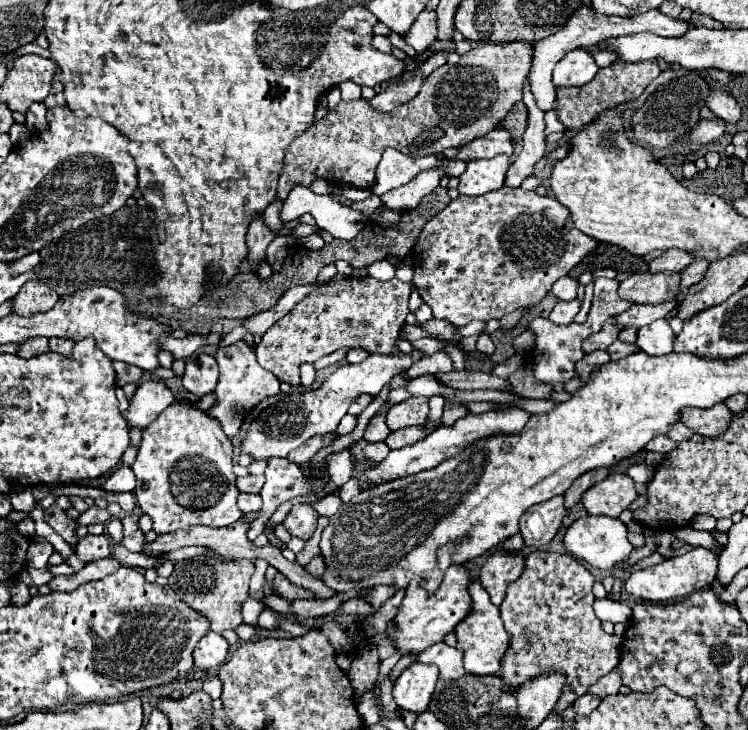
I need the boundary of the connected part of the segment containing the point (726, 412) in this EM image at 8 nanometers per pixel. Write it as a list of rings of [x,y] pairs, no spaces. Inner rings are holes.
[[[716,403],[714,407],[708,409],[698,409],[698,407],[686,407],[680,411],[680,421],[690,427],[698,435],[706,437],[716,437],[720,435],[732,419],[732,411],[724,403]]]

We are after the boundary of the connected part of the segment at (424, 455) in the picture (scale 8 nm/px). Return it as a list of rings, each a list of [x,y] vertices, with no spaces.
[[[506,407],[502,411],[488,411],[488,413],[480,413],[480,415],[466,415],[462,419],[458,419],[454,425],[450,427],[444,427],[440,425],[436,431],[432,431],[430,435],[426,435],[424,439],[420,439],[418,443],[414,445],[406,445],[402,449],[394,449],[388,453],[388,457],[378,465],[374,467],[372,471],[368,471],[364,477],[360,477],[360,485],[366,483],[366,479],[378,479],[378,485],[382,481],[394,481],[398,477],[408,477],[408,475],[414,475],[414,473],[420,473],[420,471],[426,471],[426,469],[432,469],[436,467],[438,463],[458,455],[462,449],[466,449],[468,445],[480,441],[480,439],[486,439],[486,437],[492,437],[492,435],[514,435],[514,433],[522,433],[526,423],[532,419],[532,413],[520,409],[520,407]]]

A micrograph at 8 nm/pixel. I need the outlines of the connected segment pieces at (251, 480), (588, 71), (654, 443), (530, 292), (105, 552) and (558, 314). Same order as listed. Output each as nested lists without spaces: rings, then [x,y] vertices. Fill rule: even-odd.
[[[246,475],[246,477],[238,477],[238,479],[236,479],[236,487],[238,487],[238,491],[242,491],[242,493],[260,493],[262,483],[264,483],[262,475],[258,475],[258,477]]]
[[[586,49],[568,51],[554,67],[552,83],[554,87],[582,87],[594,79],[598,65]]]
[[[658,435],[654,439],[650,439],[650,443],[646,443],[644,451],[658,451],[658,453],[670,453],[676,447],[674,441],[670,441],[666,435]]]
[[[500,187],[478,197],[458,197],[434,215],[422,229],[414,249],[414,285],[424,303],[434,311],[434,317],[448,319],[454,325],[468,325],[474,319],[490,321],[538,305],[552,285],[568,275],[568,271],[590,253],[598,241],[578,231],[566,221],[568,211],[552,197],[536,195],[520,187]]]
[[[86,535],[78,545],[76,545],[76,557],[84,563],[94,561],[94,559],[102,559],[110,555],[110,543],[106,535]]]
[[[572,299],[572,301],[558,301],[550,313],[550,321],[558,323],[558,325],[566,325],[572,323],[576,313],[580,311],[580,301]]]

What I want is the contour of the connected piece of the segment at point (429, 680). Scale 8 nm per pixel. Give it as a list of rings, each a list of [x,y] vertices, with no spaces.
[[[418,661],[412,663],[408,669],[402,671],[402,675],[394,683],[394,699],[398,707],[412,713],[426,711],[436,681],[438,681],[438,667],[424,665]]]

